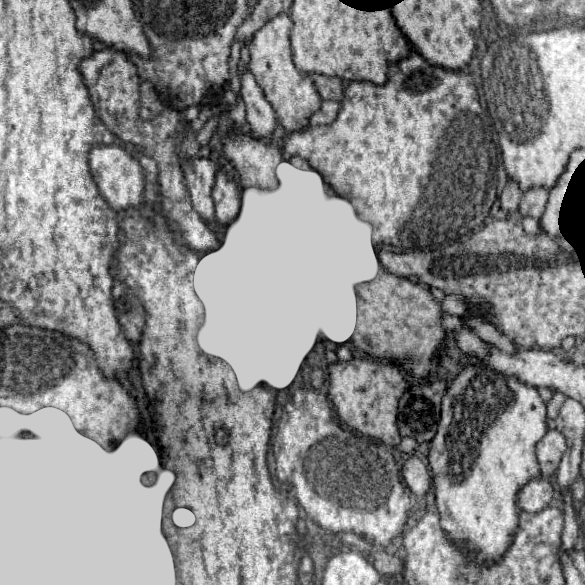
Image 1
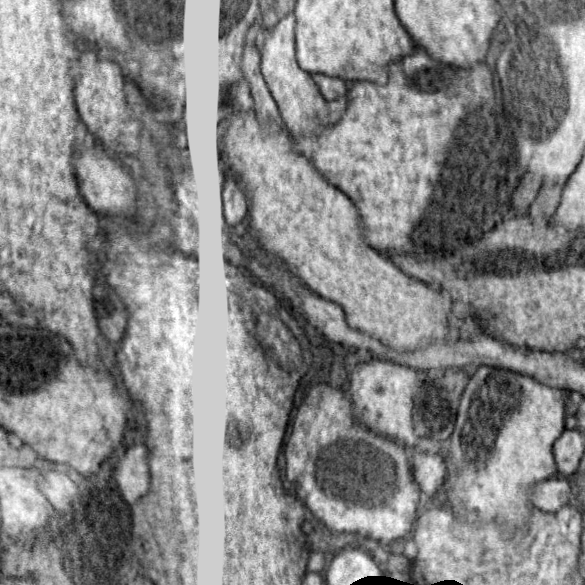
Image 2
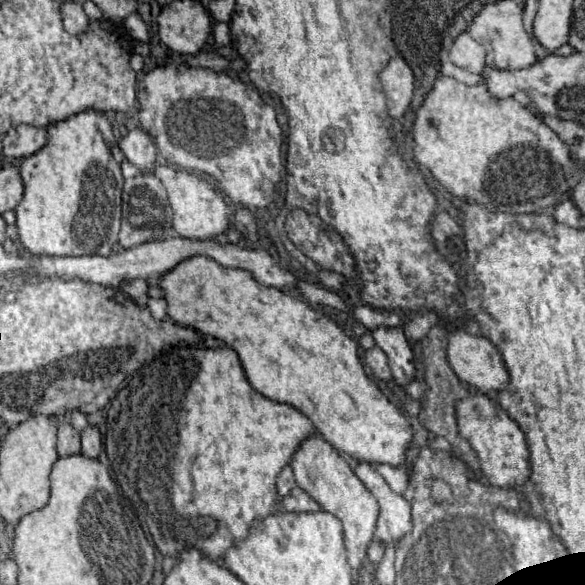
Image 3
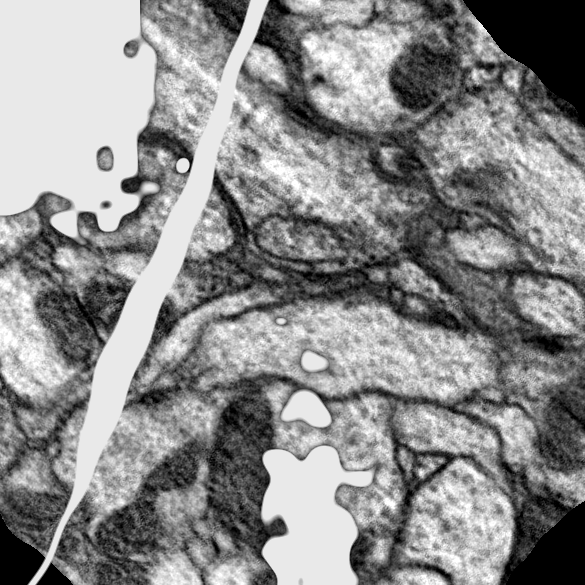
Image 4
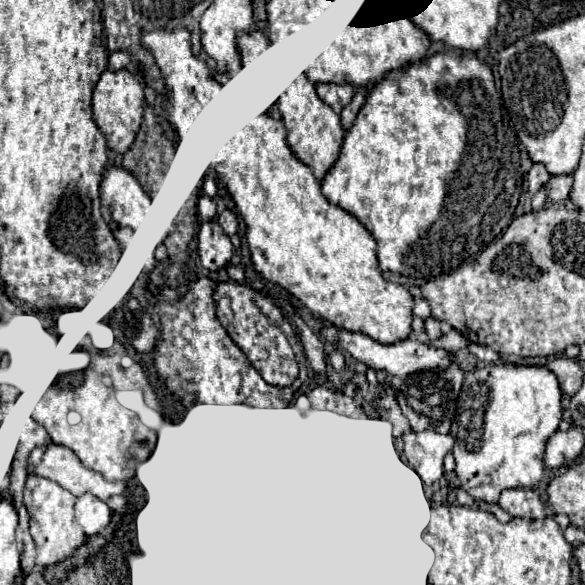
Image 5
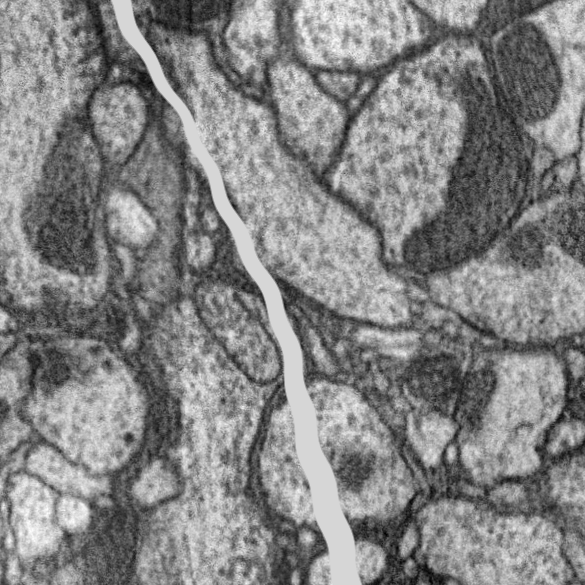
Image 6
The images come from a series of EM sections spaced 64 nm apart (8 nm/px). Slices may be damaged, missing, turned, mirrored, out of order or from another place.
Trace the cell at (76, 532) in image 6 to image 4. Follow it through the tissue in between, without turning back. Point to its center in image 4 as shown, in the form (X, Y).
(304, 0)

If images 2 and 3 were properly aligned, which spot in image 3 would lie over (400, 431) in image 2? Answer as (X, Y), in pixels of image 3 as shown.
(174, 175)

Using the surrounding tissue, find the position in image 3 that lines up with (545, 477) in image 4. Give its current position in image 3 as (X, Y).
(393, 582)

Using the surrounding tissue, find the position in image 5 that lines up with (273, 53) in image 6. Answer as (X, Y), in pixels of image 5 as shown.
(248, 40)

